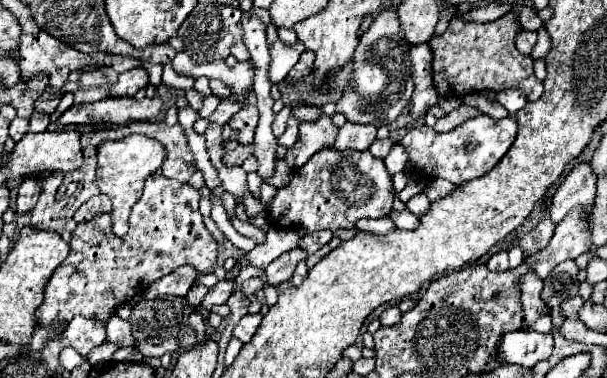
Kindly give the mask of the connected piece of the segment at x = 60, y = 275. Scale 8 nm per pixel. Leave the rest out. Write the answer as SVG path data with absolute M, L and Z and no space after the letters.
M154 174L150 176L150 180L146 180L144 194L134 204L132 224L124 238L114 236L112 218L106 218L106 216L96 216L92 222L78 224L76 230L72 232L68 258L54 270L52 278L46 284L44 302L36 312L38 324L50 326L54 322L70 322L78 314L106 322L122 302L130 300L136 292L146 290L146 286L150 286L154 280L174 272L184 264L194 266L200 274L210 272L216 262L216 240L212 238L212 234L206 230L202 222L198 200L200 200L200 194L190 184L182 184L182 182L164 178L160 174Z

